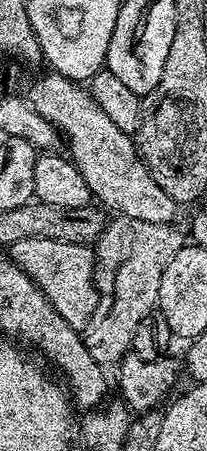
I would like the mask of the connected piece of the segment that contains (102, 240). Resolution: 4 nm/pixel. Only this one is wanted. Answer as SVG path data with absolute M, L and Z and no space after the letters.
M113 217L105 224L105 232L98 237L95 244L95 255L105 267L121 267L121 284L113 291L113 300L109 303L109 308L105 311L105 320L94 322L87 331L87 342L91 357L102 365L116 365L130 354L135 337L135 329L139 329L139 321L143 317L154 314L159 297L159 281L163 277L163 269L167 269L171 257L179 253L181 247L186 246L187 235L177 228L177 225L164 223L155 225L151 221L135 221L124 217Z

